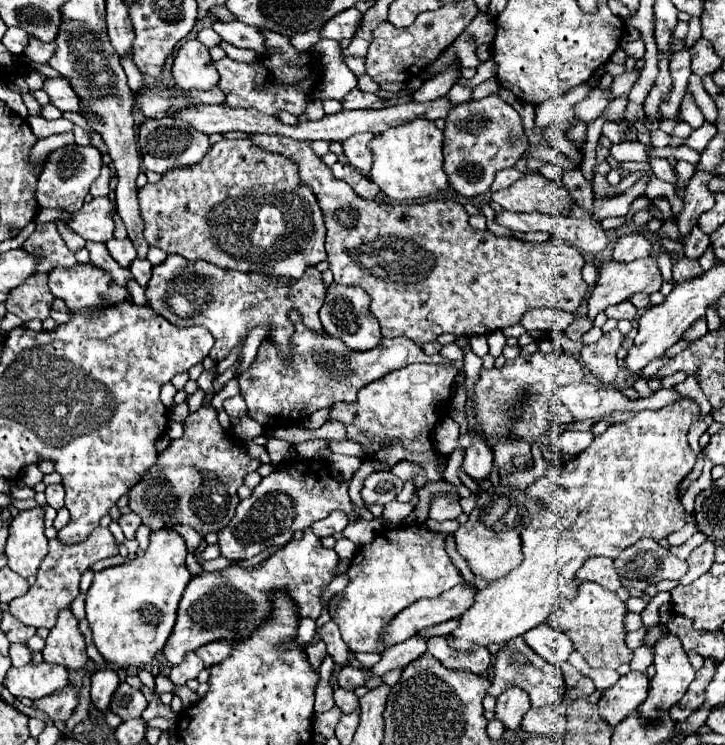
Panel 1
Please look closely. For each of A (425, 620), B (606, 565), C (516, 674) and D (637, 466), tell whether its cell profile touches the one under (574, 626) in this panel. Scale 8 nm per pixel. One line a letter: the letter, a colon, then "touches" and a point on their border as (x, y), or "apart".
A: apart
B: touches (599, 585)
C: apart
D: touches (564, 598)

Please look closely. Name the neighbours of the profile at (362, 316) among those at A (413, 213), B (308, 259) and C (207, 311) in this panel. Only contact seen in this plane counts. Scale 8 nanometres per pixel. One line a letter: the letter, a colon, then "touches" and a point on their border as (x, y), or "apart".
A: touches (369, 303)
B: apart
C: touches (320, 310)

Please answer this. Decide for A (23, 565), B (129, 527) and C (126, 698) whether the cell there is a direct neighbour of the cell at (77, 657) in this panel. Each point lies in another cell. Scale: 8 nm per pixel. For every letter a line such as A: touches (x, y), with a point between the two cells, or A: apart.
A: apart
B: apart
C: apart

